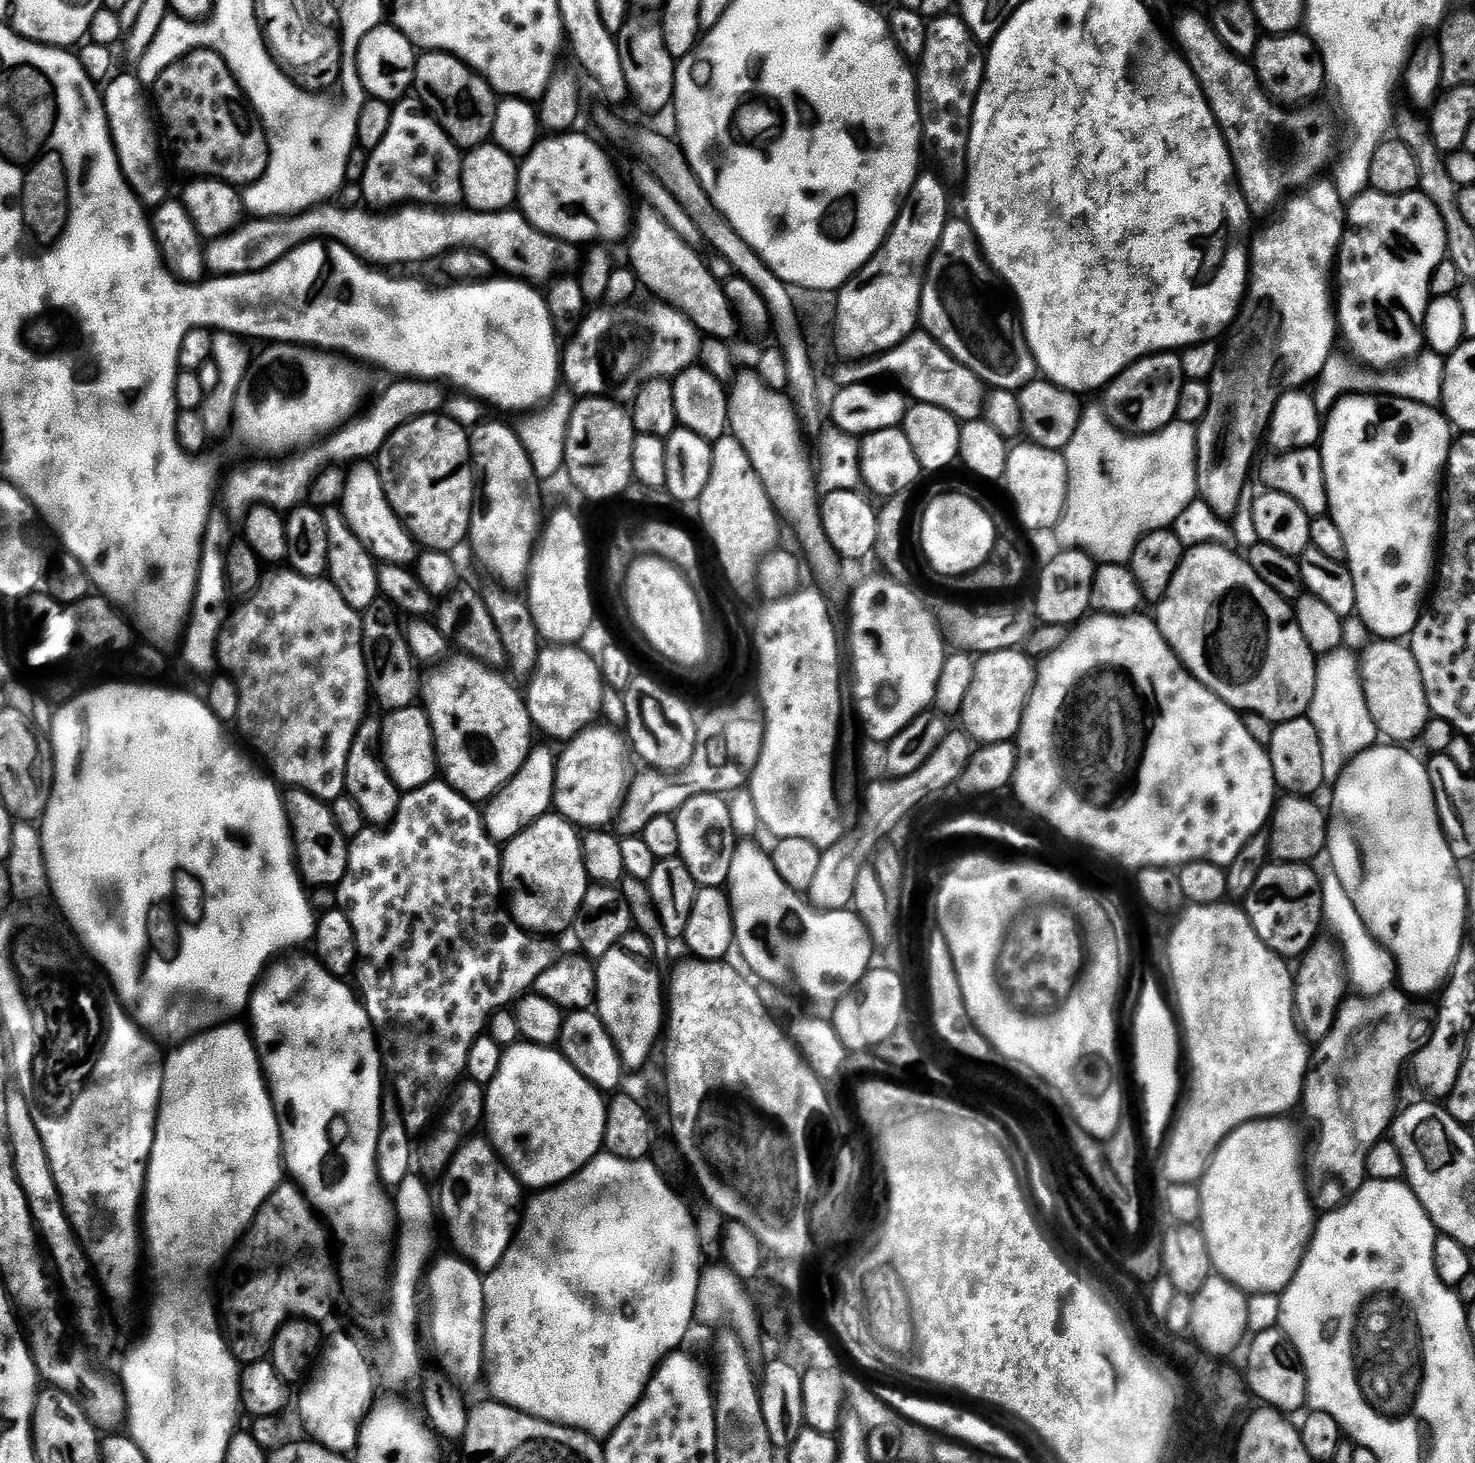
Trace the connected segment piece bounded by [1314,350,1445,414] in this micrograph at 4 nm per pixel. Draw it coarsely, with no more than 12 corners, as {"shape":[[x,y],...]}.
{"shape":[[1431,350],[1395,370],[1334,354],[1314,384],[1327,414],[1353,394],[1439,405],[1445,357]]}

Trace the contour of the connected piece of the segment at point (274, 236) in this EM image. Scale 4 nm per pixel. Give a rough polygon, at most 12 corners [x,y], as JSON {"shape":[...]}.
{"shape":[[323,204],[254,218],[205,247],[215,275],[260,272],[315,239],[372,266],[457,248],[551,285],[577,245],[519,210]]}

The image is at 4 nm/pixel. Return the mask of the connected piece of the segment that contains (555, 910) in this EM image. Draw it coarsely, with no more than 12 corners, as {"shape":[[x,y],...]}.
{"shape":[[559,814],[503,845],[507,907],[533,934],[576,923],[590,881]]}

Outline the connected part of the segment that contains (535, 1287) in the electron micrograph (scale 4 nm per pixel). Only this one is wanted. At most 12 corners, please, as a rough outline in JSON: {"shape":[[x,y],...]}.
{"shape":[[601,1154],[483,1277],[491,1399],[607,1438],[694,1327],[693,1209]]}

